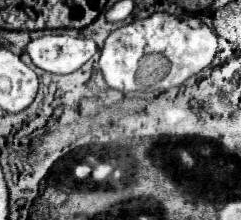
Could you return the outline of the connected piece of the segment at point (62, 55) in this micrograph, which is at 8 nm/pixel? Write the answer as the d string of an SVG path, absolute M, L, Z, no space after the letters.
M48 34L28 44L32 62L52 74L70 74L80 70L94 54L98 46L94 40Z

